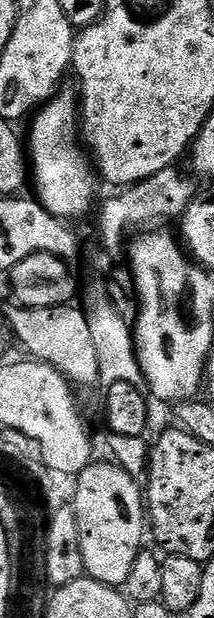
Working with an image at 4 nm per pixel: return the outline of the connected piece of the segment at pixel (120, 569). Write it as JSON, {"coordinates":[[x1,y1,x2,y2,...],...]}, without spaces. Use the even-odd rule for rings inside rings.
{"coordinates":[[89,463,75,478,76,494,70,507,76,513,82,563,87,576,98,583,122,587,134,567,134,559,142,552,146,537,146,501,142,489,116,463]]}

